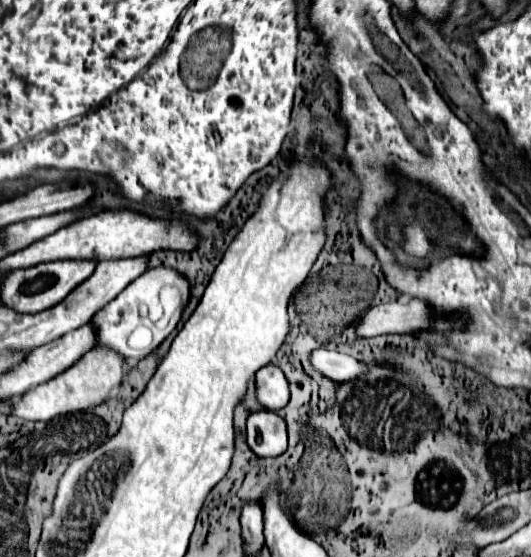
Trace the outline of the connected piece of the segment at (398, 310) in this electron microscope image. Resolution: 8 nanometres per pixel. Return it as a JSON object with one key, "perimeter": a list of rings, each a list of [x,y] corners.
{"perimeter":[[[397,299],[365,311],[355,323],[355,333],[361,339],[387,333],[413,333],[429,327],[429,307],[419,299]]]}

